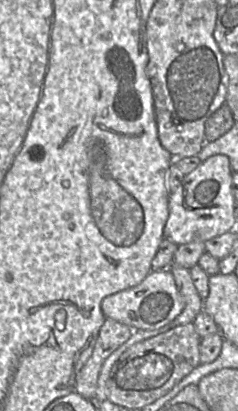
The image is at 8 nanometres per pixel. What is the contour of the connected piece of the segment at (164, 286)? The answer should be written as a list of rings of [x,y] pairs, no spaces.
[[[170,269],[151,271],[140,284],[107,296],[101,303],[106,318],[125,324],[133,331],[159,329],[177,318],[184,306],[184,299]]]

